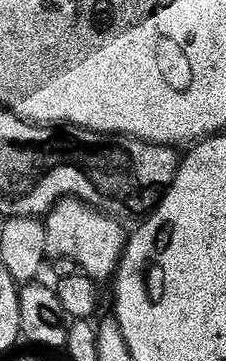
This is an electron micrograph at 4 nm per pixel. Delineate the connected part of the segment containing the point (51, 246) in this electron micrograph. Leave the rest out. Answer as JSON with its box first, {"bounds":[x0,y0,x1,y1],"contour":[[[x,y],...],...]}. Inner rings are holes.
{"bounds":[44,199,127,279],"contour":[[[63,199],[56,203],[51,213],[44,218],[46,227],[45,249],[49,260],[56,258],[76,259],[79,270],[91,279],[115,276],[118,265],[122,262],[122,252],[126,250],[127,230],[122,230],[123,222],[93,205],[82,201]]]}

